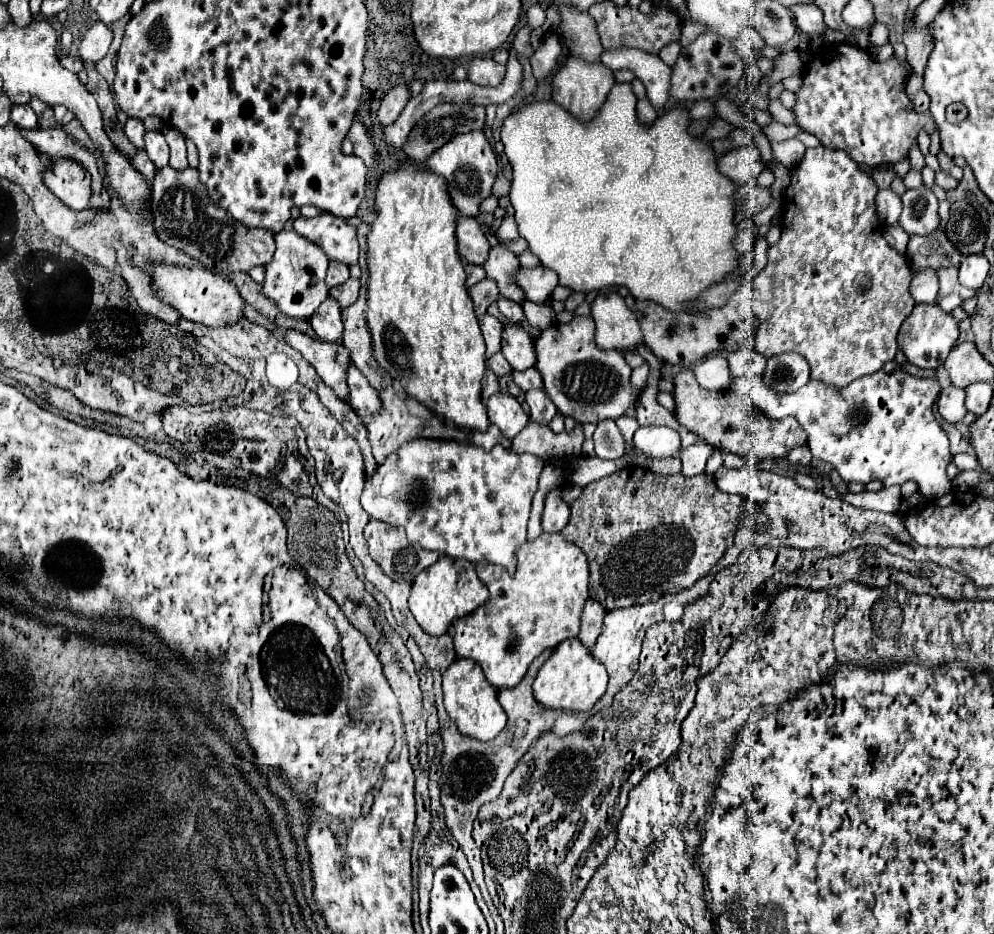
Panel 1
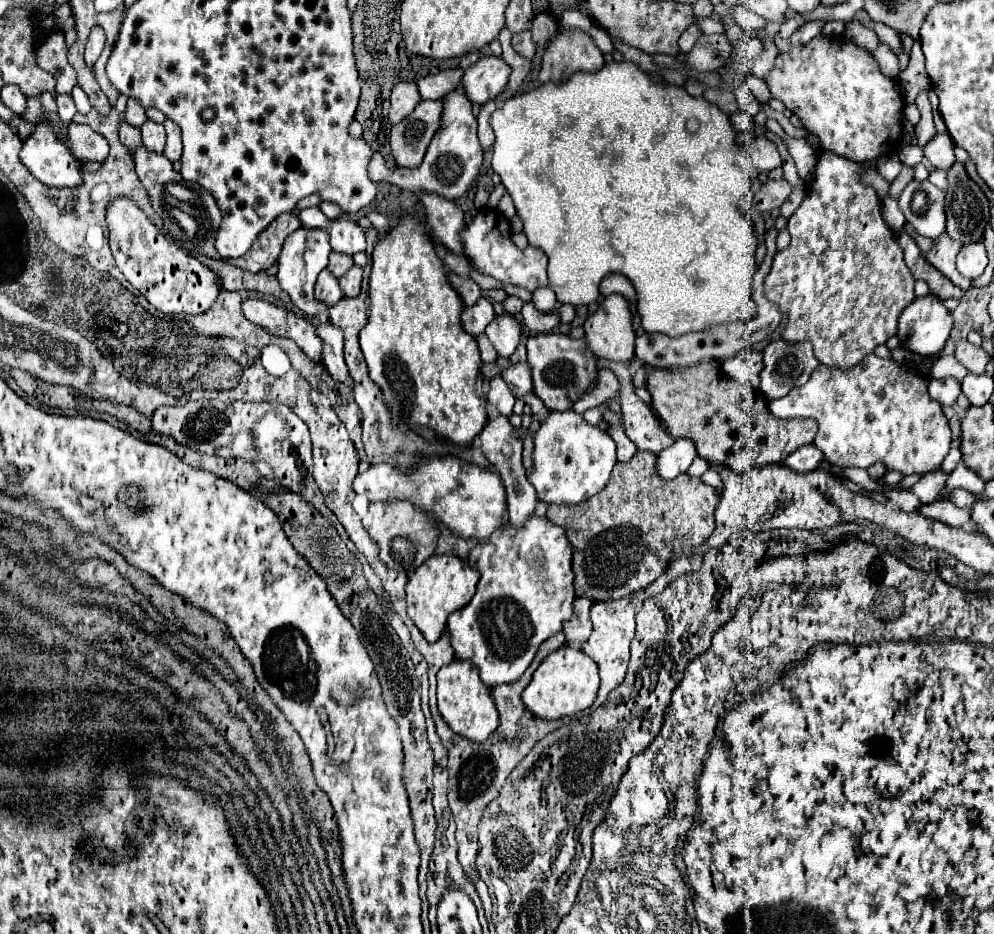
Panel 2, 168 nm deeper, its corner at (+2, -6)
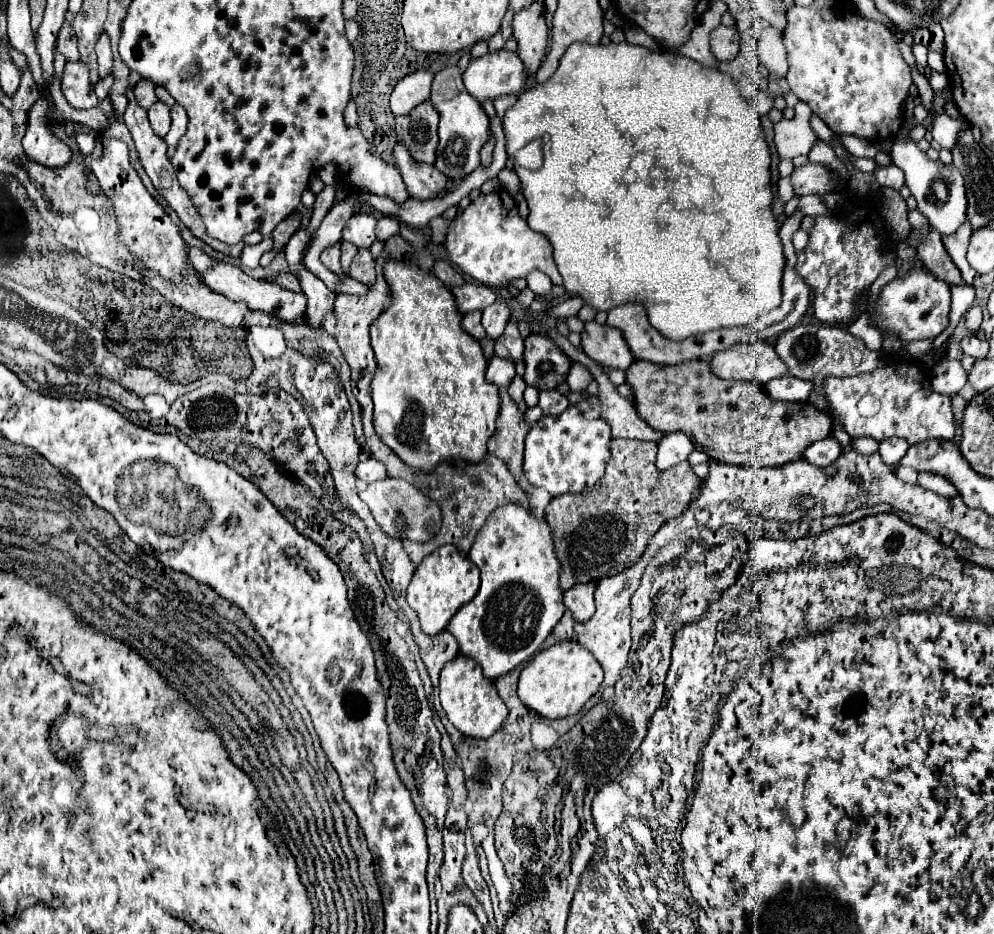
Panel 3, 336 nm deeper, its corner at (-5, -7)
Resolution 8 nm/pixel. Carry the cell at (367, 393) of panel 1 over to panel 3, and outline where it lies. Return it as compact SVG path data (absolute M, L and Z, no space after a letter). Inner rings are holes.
M302 264L298 268L298 280L302 292L308 298L308 324L312 324L312 328L316 330L324 330L324 316L326 312L332 312L332 302L336 296L326 288L322 280L304 270Z

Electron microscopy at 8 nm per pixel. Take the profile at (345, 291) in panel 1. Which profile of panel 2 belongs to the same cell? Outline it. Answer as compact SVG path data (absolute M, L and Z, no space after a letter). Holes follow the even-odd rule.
M353 265L345 275L341 275L339 285L343 289L343 295L357 297L361 291L361 277L363 277L363 269L359 265Z

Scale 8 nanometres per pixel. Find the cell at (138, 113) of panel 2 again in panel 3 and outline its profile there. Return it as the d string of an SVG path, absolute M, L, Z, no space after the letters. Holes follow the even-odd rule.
M140 80L136 86L134 86L134 98L136 102L146 110L148 106L156 104L156 94L154 94L154 84L146 82L146 80Z

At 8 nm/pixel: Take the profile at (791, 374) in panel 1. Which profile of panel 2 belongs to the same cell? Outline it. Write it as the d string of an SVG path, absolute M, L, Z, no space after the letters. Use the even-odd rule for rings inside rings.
M771 341L765 351L765 369L761 373L761 391L767 399L787 395L793 387L807 383L811 373L819 367L813 345L809 341Z

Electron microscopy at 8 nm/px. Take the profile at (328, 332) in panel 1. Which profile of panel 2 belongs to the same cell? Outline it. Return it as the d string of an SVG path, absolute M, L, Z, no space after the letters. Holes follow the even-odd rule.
M323 269L317 277L317 285L315 285L315 291L317 291L317 299L325 301L329 307L333 303L337 303L337 299L343 297L343 291L337 283L337 279L331 275L329 269Z

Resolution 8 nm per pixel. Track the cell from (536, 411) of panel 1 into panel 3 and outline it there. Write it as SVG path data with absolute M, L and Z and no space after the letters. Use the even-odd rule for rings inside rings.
M514 320L508 322L506 332L500 340L496 340L494 350L498 356L504 356L506 360L516 360L516 362L524 360L524 342L520 338L520 332L518 332Z

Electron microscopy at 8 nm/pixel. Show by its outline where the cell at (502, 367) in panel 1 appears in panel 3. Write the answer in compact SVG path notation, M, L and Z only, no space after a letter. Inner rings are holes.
M470 312L470 314L464 314L462 328L464 328L468 334L472 334L476 340L486 338L486 330L484 330L484 326L482 326L482 312Z

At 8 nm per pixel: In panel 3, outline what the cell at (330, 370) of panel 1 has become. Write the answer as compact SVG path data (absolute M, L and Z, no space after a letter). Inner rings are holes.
M218 264L216 268L208 270L206 274L198 272L198 278L210 286L214 292L222 292L224 296L228 296L230 300L236 302L244 302L248 304L248 308L258 310L258 312L270 312L270 316L280 316L280 320L288 320L288 324L298 324L300 320L306 322L306 296L304 294L294 294L288 292L272 282L266 280L254 280L248 274L244 274L240 268L232 266L232 264Z

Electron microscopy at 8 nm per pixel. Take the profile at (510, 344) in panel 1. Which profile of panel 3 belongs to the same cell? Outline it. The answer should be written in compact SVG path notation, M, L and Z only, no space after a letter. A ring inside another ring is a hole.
M496 302L496 304L488 306L488 308L484 308L484 312L482 312L482 326L486 328L486 332L488 332L488 336L492 340L498 340L504 334L508 318L510 318L508 306L504 302Z

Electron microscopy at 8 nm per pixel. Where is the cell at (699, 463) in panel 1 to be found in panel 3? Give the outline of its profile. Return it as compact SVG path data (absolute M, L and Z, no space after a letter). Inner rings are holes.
M682 432L676 434L668 434L658 442L658 460L656 460L656 468L664 470L664 468L672 468L680 462L684 462L690 452L694 450L694 444L690 442L690 438Z

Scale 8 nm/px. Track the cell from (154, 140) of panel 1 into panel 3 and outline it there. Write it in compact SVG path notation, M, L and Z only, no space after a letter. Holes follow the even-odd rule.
M156 102L150 110L148 110L148 118L150 118L150 124L156 132L156 136L164 138L168 134L168 128L172 124L172 118L170 118L170 108L162 102Z

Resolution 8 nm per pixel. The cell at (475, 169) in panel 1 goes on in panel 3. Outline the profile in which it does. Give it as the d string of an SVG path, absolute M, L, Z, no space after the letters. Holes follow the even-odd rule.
M456 66L442 68L432 84L432 96L430 102L440 114L440 144L436 150L436 168L448 178L462 182L472 170L480 166L480 150L488 142L490 132L490 120L486 112L482 110L482 104L470 96L462 84L462 74Z

